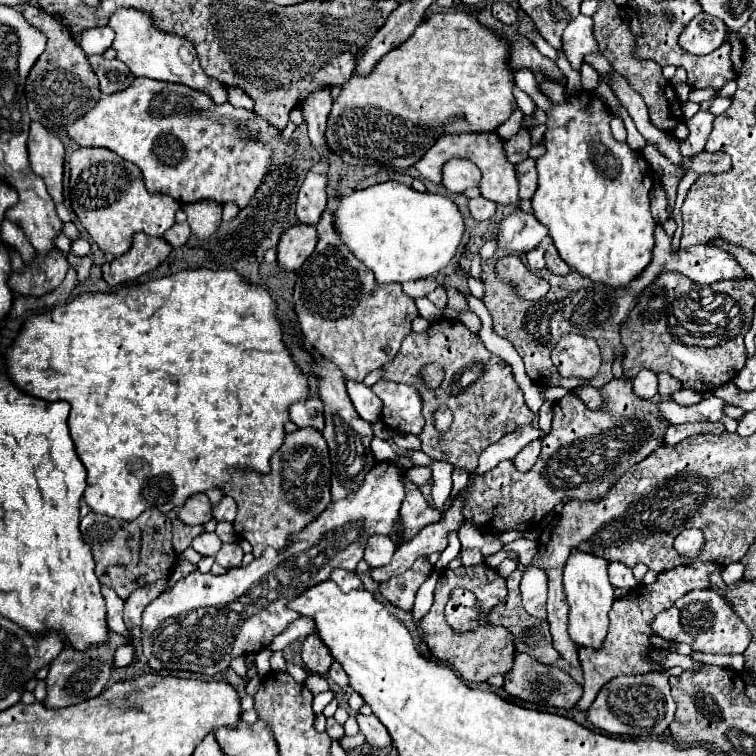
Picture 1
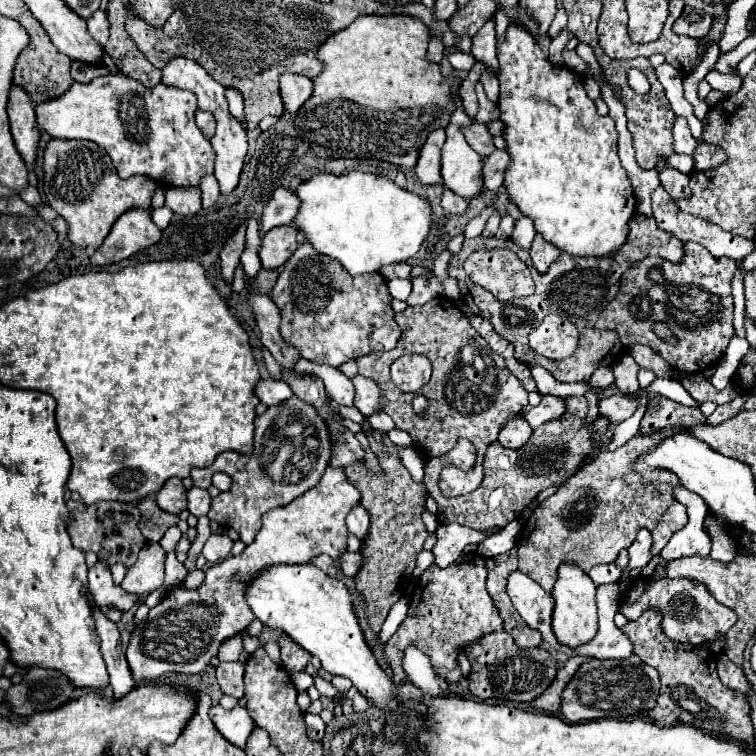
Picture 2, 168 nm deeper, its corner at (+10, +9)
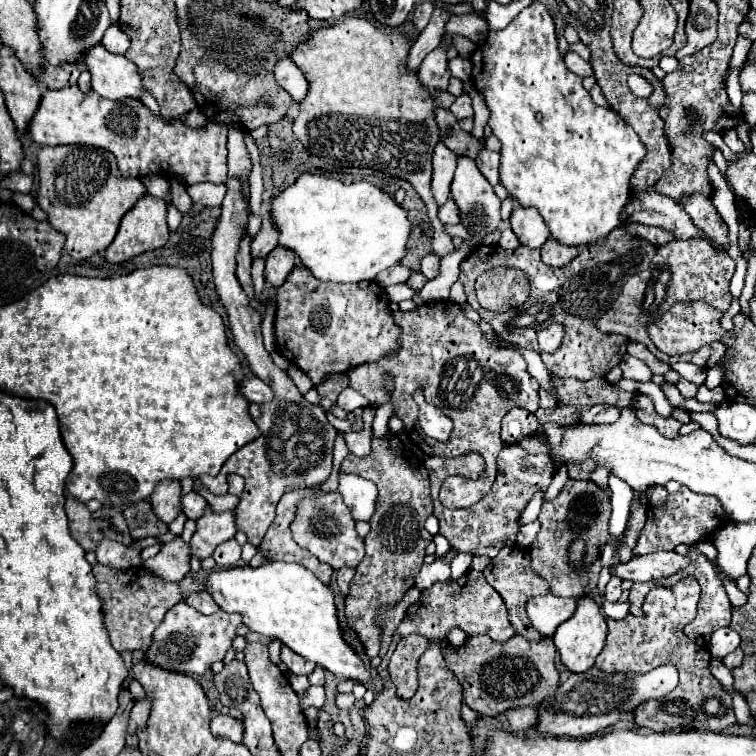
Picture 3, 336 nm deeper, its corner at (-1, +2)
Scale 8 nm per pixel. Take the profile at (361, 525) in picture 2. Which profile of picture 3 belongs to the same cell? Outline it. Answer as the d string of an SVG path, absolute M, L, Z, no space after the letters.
M338 470L338 492L344 496L344 504L352 510L354 520L370 522L378 494L370 480Z

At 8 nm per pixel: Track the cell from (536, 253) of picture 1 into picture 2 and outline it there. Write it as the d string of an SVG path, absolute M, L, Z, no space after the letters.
M521 217L517 223L515 223L515 231L511 235L513 243L521 249L529 249L531 247L531 241L533 237L537 235L535 227L533 227L533 221L529 217Z

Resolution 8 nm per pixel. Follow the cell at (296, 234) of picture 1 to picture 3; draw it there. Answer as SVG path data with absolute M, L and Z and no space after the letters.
M276 246L266 258L266 268L264 268L266 282L274 288L282 286L294 266L296 266L296 256L292 256L288 248Z

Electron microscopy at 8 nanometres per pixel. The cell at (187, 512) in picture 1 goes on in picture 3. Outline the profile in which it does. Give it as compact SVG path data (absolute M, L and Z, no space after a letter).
M162 480L154 488L150 502L152 502L156 516L164 520L166 524L172 522L180 514L180 496L182 496L182 490L180 490L178 480Z

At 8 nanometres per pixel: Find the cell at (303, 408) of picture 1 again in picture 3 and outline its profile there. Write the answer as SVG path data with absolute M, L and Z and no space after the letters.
M246 378L244 382L240 382L240 388L242 388L242 396L248 400L248 402L266 402L266 400L272 400L272 390L268 388L268 384L260 382L260 378Z

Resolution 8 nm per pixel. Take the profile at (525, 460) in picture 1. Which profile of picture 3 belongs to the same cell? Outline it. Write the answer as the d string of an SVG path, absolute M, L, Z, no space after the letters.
M512 408L502 422L502 440L504 444L516 444L518 440L532 436L538 426L540 424L532 412L524 408Z

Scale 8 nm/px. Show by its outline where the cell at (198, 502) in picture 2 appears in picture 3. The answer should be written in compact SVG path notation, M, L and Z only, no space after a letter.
M188 492L188 494L182 494L182 514L188 518L188 520L196 520L204 514L204 508L206 508L206 500L202 496L198 496L196 492Z

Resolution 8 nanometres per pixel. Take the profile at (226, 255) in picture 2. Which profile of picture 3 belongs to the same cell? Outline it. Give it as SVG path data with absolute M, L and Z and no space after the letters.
M230 178L226 182L226 186L228 186L228 192L222 202L220 224L214 230L212 256L210 256L216 294L226 308L228 326L234 336L234 344L246 354L252 374L258 376L262 382L266 382L272 388L274 398L268 404L260 404L260 418L256 418L256 424L262 434L256 440L252 440L252 444L246 444L240 452L236 452L236 456L232 456L222 466L222 470L216 478L210 478L208 474L204 474L200 478L202 478L204 486L216 494L224 494L226 474L240 474L246 480L244 496L240 498L240 504L236 508L236 512L238 512L236 524L238 524L238 530L246 532L250 544L260 546L268 526L272 524L272 520L276 516L276 504L278 504L278 498L282 496L282 492L306 488L312 484L322 484L330 476L336 428L326 420L326 414L320 406L310 404L298 392L294 382L272 362L270 354L266 352L266 348L262 344L262 334L260 334L262 316L258 310L254 310L250 306L250 298L240 288L236 274L234 274L234 268L236 268L234 256L238 252L238 242L242 240L242 232L244 232L242 228L248 222L248 204L244 200L242 184L238 180Z

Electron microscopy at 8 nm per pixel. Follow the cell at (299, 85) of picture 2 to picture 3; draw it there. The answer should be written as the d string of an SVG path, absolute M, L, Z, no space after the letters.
M278 58L274 66L276 82L292 96L294 102L300 102L308 92L308 82L302 70L290 58Z

